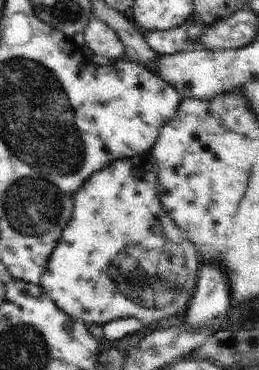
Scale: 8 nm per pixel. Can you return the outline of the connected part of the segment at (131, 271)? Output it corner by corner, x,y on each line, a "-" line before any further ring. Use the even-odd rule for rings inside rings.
148,152
137,157
115,160
114,163
110,163
102,170
94,173
74,195
72,216
66,228
62,231
60,240
46,263
46,272
41,276
39,285
61,311
64,311
75,319
82,320
86,326
89,324
104,326
116,319
134,317
147,327
152,322
160,323
166,318
170,318
170,316
183,314
187,305
191,302
199,278
201,260
197,255
195,244
191,240
188,240
185,234
182,236
182,231
176,228
176,224
173,223
171,218
168,218
167,212
162,208
156,188
156,177
157,172
153,168
151,154

